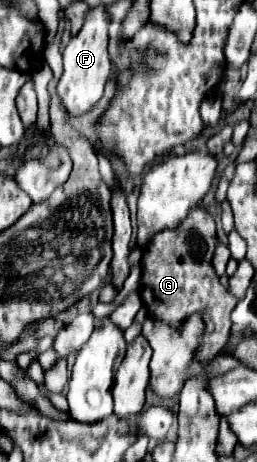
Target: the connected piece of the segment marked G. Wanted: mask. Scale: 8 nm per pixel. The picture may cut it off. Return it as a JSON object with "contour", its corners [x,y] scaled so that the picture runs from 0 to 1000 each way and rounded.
{"contour":[[[747,450],[747,481],[732,472],[677,498],[615,502],[584,519],[553,554],[553,606],[537,632],[568,662],[576,684],[693,706],[732,684],[778,680],[794,697],[794,719],[755,762],[763,784],[817,784],[879,749],[903,706],[895,675],[926,654],[903,636],[879,632],[879,623],[856,615],[856,602],[825,580],[833,528],[840,528],[840,489],[825,468],[809,468],[770,450]]]}

